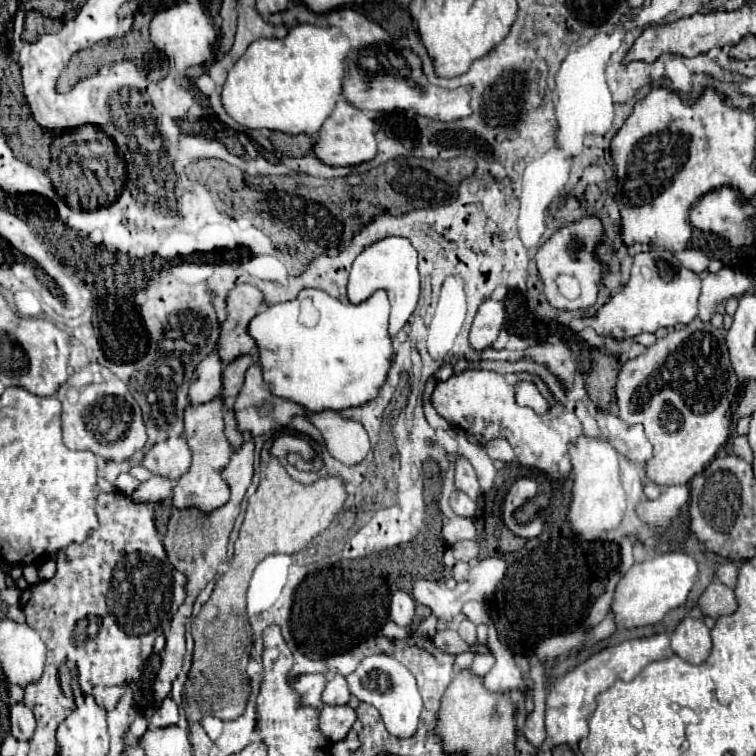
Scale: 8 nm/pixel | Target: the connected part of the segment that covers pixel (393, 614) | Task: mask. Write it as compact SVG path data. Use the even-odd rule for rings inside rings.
M396 591L392 595L392 603L390 603L390 619L396 625L410 625L414 617L414 599L404 593L404 591Z

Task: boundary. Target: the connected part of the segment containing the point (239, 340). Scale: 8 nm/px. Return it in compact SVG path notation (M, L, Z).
M238 285L230 291L226 299L226 319L220 325L218 337L218 355L224 365L250 353L250 349L256 345L248 335L248 323L258 313L262 303L264 297L254 285Z

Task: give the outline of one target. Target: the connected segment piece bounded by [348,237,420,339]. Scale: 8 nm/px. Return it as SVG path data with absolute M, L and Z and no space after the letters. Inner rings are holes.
M386 237L370 247L366 247L354 261L348 281L348 299L350 303L362 303L366 301L374 291L386 291L392 311L390 311L390 327L388 333L394 339L396 333L404 327L408 317L412 315L418 293L420 293L420 275L418 275L418 257L414 247L404 237Z

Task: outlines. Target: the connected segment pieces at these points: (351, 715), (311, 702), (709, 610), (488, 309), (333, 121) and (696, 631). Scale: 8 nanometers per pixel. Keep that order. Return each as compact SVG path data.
M324 705L320 709L320 733L330 741L338 743L344 741L352 723L356 721L356 713L348 705Z
M302 675L294 683L296 693L300 695L300 703L308 707L322 707L322 687L326 685L324 675Z
M712 581L706 591L700 595L698 599L698 607L704 615L708 617L722 617L722 615L730 615L736 611L736 599L734 599L734 591L718 581Z
M486 299L480 305L480 309L474 317L474 323L470 327L470 335L468 335L470 347L474 351L488 349L496 341L502 325L504 325L504 305L500 301Z
M340 99L334 111L330 113L330 117L326 119L326 123L320 127L314 147L312 147L312 155L330 167L352 167L364 161L372 161L376 157L374 133L376 133L374 121L366 117L364 111L358 111L356 107L350 107L350 103Z
M686 617L670 635L670 647L688 663L702 663L712 647L710 629L702 621Z

